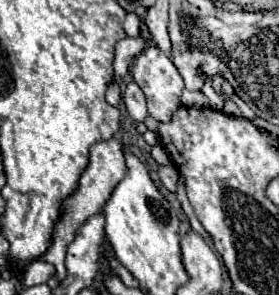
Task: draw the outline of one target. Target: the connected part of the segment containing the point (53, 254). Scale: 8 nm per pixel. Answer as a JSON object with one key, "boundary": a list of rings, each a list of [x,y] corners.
{"boundary":[[[110,139],[110,141],[100,141],[96,145],[90,147],[90,163],[86,167],[86,171],[82,173],[76,191],[66,197],[60,205],[60,219],[54,225],[54,233],[52,233],[52,243],[48,247],[48,251],[40,257],[46,263],[52,263],[56,267],[56,275],[58,279],[64,279],[66,275],[66,267],[64,267],[64,257],[66,257],[66,249],[68,245],[74,241],[74,235],[78,233],[78,229],[82,227],[82,223],[86,223],[86,219],[90,219],[92,215],[96,215],[104,203],[110,199],[114,187],[118,185],[118,181],[124,177],[126,173],[126,165],[124,165],[124,155],[122,155],[122,143],[118,139]]]}

